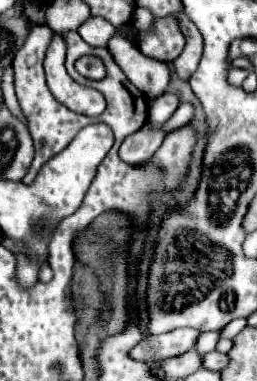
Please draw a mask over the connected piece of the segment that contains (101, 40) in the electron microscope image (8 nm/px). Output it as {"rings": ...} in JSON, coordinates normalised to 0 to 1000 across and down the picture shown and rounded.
{"rings":[[[350,42],[311,73],[304,73],[304,89],[319,94],[327,110],[342,110],[350,121],[397,121],[412,126],[428,100],[451,94],[451,73],[405,52],[405,47],[374,47],[374,42]]]}

